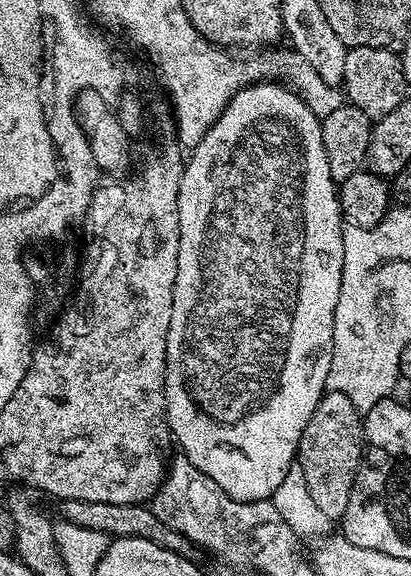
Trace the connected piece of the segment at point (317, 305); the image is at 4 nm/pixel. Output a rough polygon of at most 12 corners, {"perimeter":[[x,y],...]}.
{"perimeter":[[240,88],[191,149],[164,401],[266,500],[328,387],[321,117]]}

